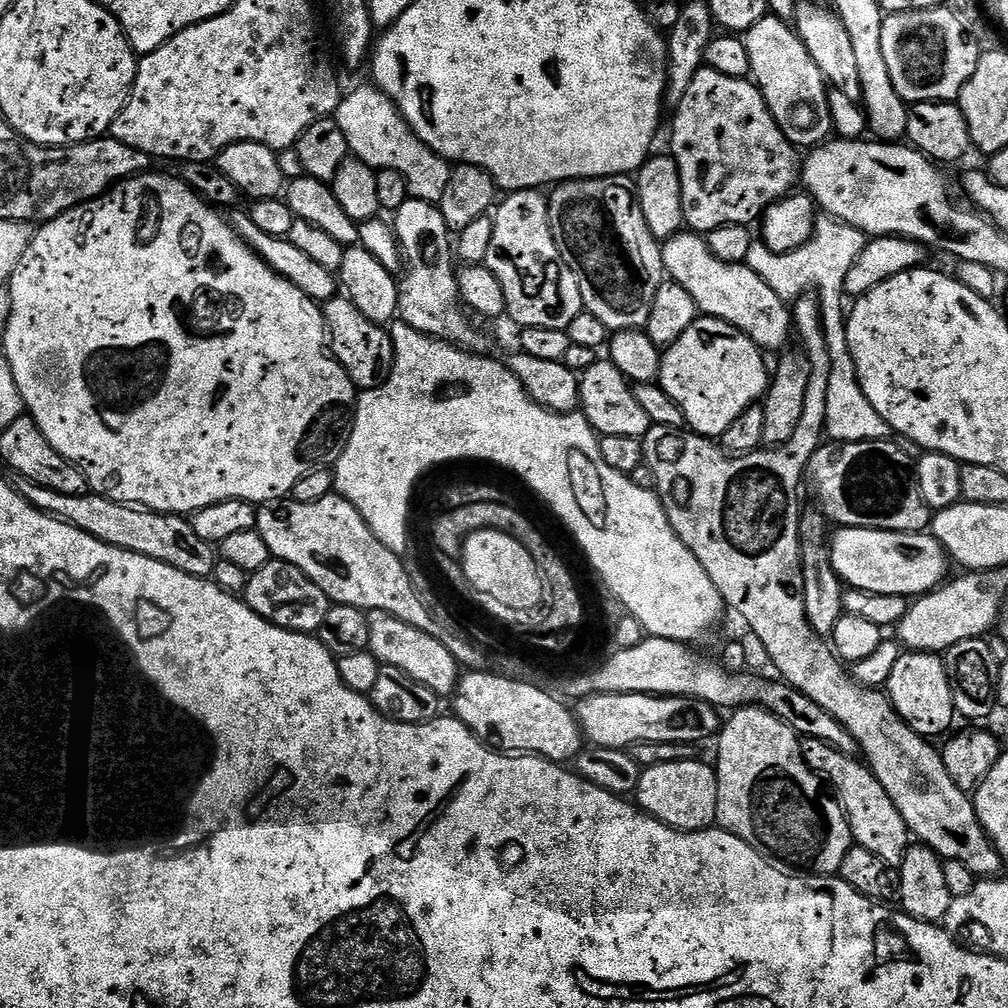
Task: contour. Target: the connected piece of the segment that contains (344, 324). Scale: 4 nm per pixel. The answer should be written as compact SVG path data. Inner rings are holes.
M340 294L327 300L322 307L326 336L330 341L330 355L346 370L353 386L358 390L367 390L377 388L387 382L396 357L389 329L370 322L366 314L358 311L358 306L354 306Z

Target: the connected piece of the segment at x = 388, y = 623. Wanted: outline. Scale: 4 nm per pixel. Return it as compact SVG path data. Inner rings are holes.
M369 612L368 625L368 651L373 652L381 665L402 670L402 674L408 674L414 682L422 682L422 686L434 690L434 694L441 698L451 697L455 693L462 672L440 636L426 634L385 612Z

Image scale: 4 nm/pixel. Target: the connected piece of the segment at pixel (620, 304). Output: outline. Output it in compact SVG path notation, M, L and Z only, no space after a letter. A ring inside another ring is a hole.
M603 176L602 178L590 178L589 180L565 180L563 184L555 185L546 197L548 199L550 234L554 236L554 242L558 246L558 254L562 254L562 262L566 262L566 266L570 266L570 274L574 274L574 278L578 278L578 294L582 294L584 311L594 314L594 318L598 318L598 322L602 322L612 332L625 332L635 328L647 329L648 311L652 305L652 298L658 286L664 283L666 273L660 254L661 241L650 234L650 226L646 226L646 218L642 218L640 203L637 202L633 189L629 185L627 188L624 182L619 179Z

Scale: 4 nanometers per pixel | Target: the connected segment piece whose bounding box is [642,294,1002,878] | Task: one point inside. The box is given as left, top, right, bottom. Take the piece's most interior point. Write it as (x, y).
(740, 516)

